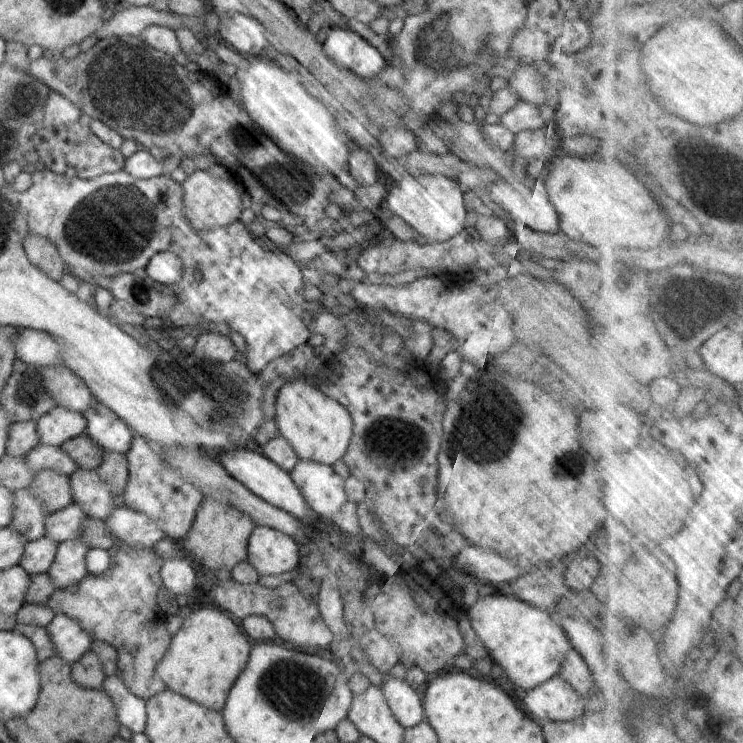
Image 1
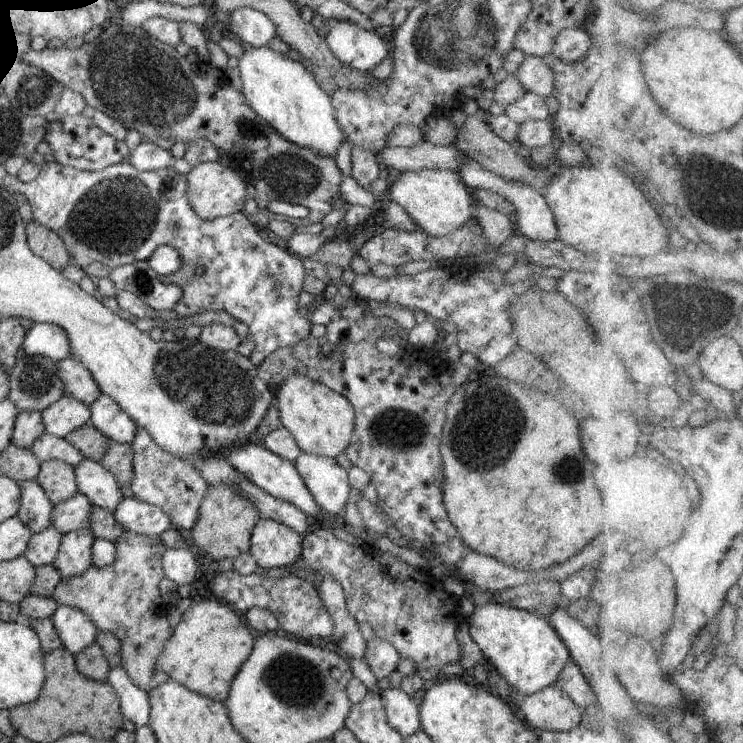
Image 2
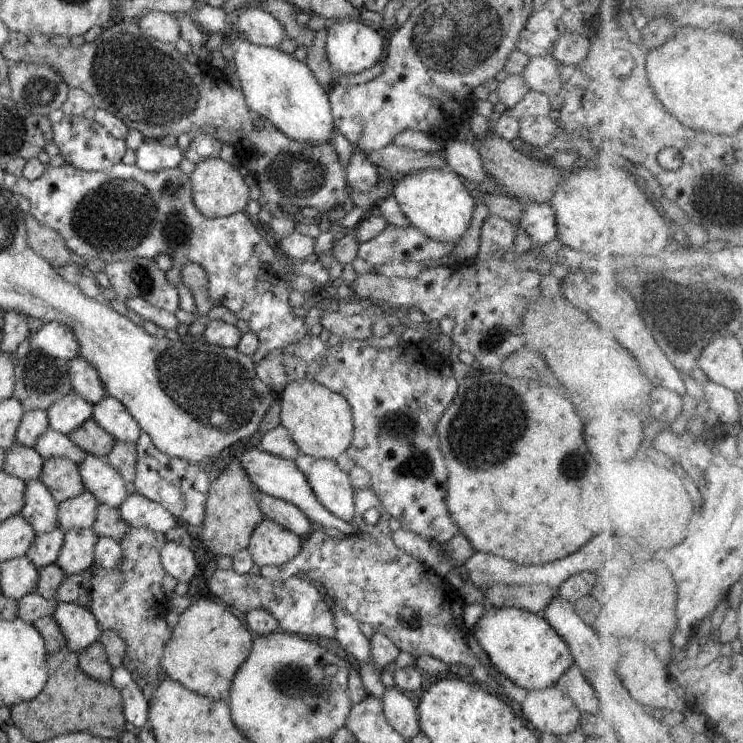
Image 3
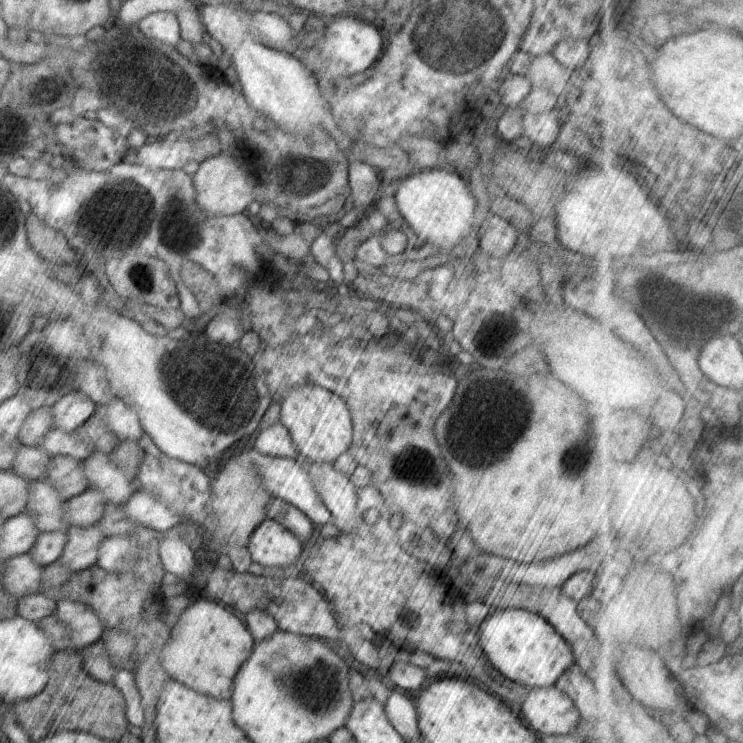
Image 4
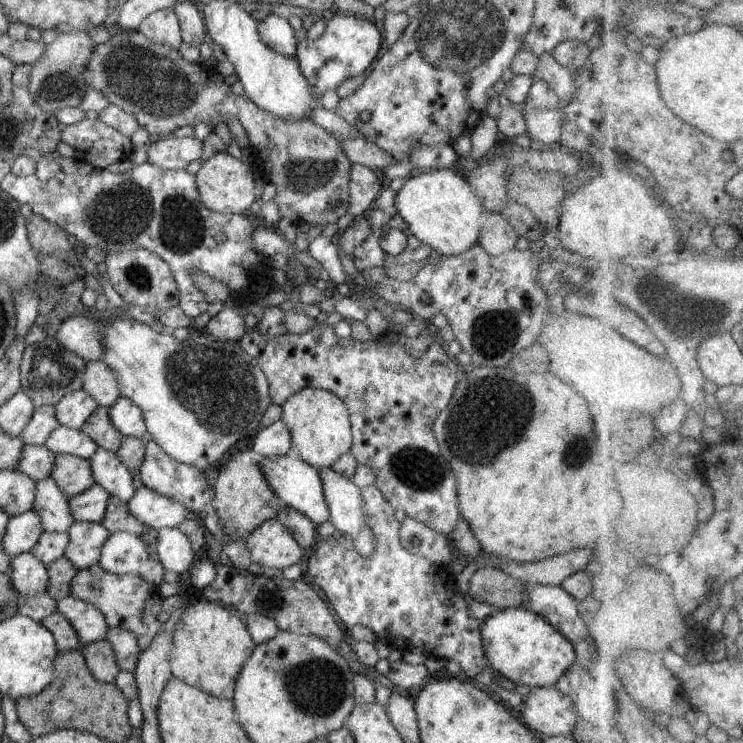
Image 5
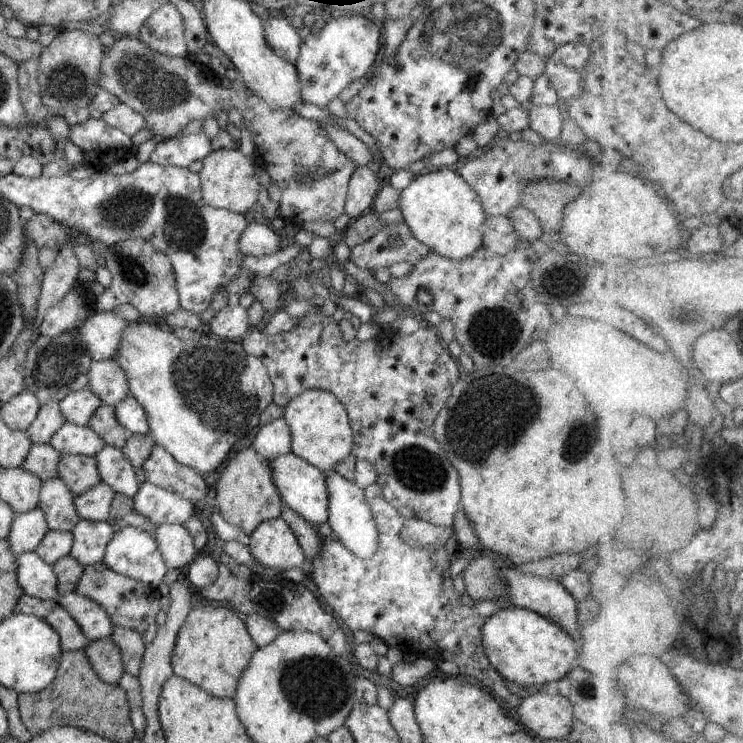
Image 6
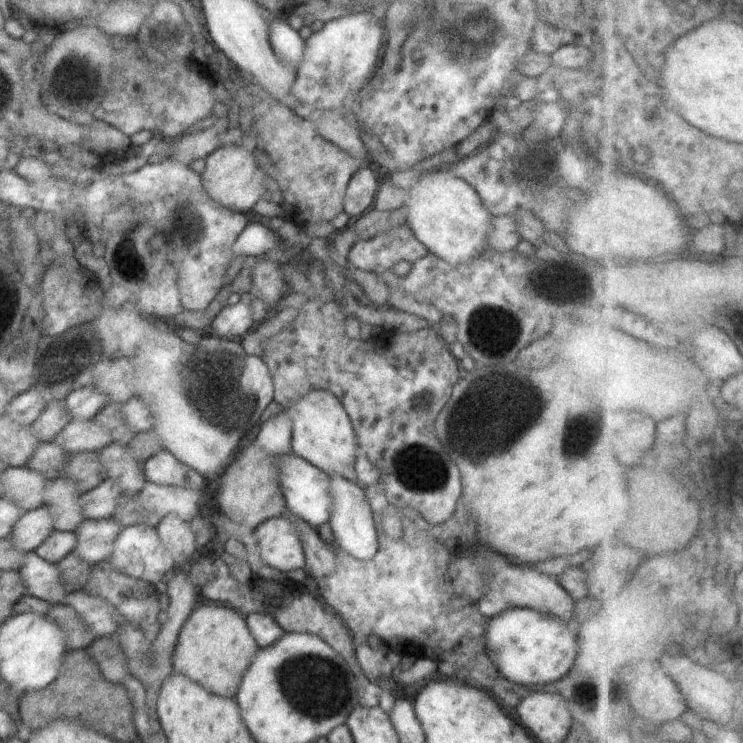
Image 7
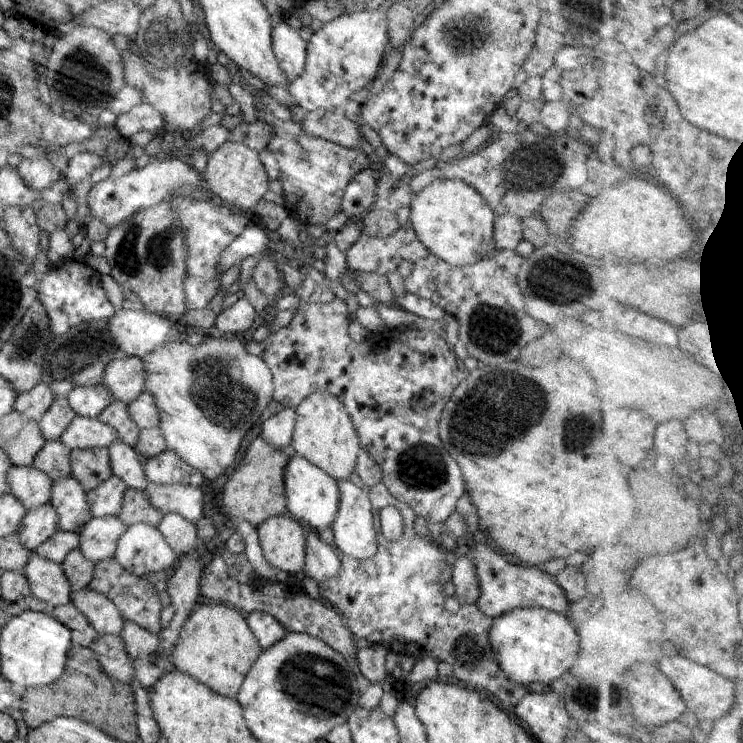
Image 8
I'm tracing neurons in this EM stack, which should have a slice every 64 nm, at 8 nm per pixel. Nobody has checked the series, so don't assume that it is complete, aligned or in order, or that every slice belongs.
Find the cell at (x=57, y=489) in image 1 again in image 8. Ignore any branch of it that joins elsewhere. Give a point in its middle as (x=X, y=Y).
(x=91, y=467)

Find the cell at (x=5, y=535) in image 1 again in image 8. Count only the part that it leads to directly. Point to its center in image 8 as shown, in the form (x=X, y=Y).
(x=40, y=524)

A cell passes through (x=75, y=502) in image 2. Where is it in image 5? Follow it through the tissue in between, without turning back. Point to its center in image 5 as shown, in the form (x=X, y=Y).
(x=89, y=507)

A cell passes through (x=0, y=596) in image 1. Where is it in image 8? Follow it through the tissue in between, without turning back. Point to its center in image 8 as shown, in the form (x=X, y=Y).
(x=46, y=580)

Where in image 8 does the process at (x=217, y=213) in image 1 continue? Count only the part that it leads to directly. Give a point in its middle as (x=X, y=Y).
(x=234, y=175)

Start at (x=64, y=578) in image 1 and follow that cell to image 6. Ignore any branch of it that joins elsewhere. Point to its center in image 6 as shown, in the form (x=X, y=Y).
(x=91, y=539)

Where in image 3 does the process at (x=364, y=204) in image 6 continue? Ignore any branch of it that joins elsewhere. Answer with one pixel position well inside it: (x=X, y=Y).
(x=362, y=174)

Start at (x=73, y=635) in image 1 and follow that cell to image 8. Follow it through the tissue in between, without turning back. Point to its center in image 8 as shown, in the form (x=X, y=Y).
(x=99, y=610)

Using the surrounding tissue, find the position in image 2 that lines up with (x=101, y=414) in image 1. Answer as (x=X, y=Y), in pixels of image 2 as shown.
(x=104, y=406)

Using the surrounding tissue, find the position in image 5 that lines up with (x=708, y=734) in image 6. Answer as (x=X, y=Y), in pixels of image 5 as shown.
(x=708, y=734)

